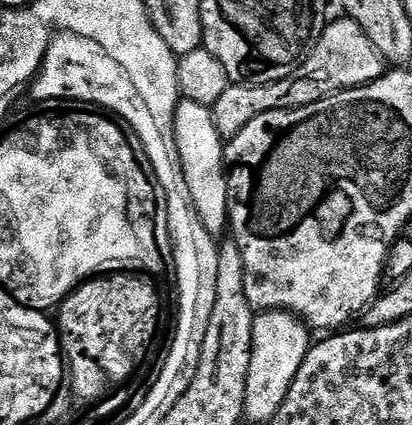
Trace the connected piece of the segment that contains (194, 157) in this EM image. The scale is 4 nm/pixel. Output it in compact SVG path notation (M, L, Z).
M188 99L179 100L178 107L174 113L175 141L177 153L181 159L182 175L185 179L185 187L189 191L191 208L197 213L199 226L207 236L218 239L222 233L225 234L228 224L227 205L227 179L224 167L224 141L216 133L215 123L212 121L209 108Z

